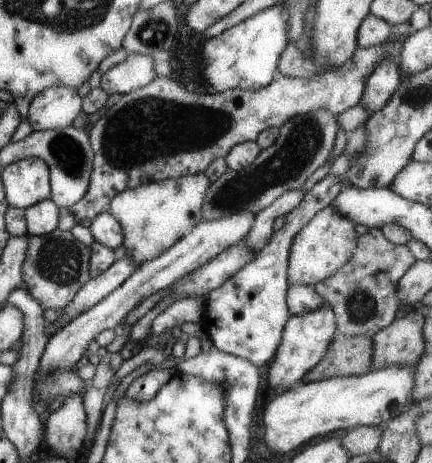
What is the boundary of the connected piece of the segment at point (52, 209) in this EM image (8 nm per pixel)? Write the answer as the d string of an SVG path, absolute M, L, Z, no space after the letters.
M44 199L25 209L28 234L44 236L58 229L59 206L52 199Z

